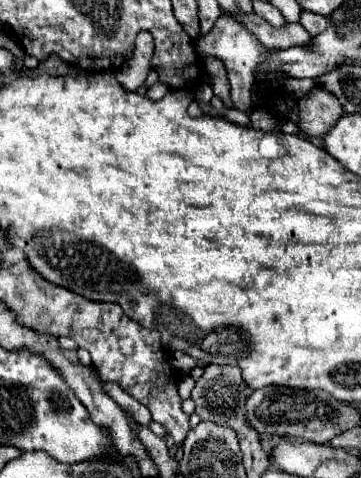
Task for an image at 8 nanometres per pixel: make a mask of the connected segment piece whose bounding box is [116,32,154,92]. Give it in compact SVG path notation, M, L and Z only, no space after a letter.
M140 32L136 38L136 50L134 56L116 72L118 82L126 90L136 90L140 84L146 82L148 72L150 72L150 60L154 52L154 38L150 32Z

